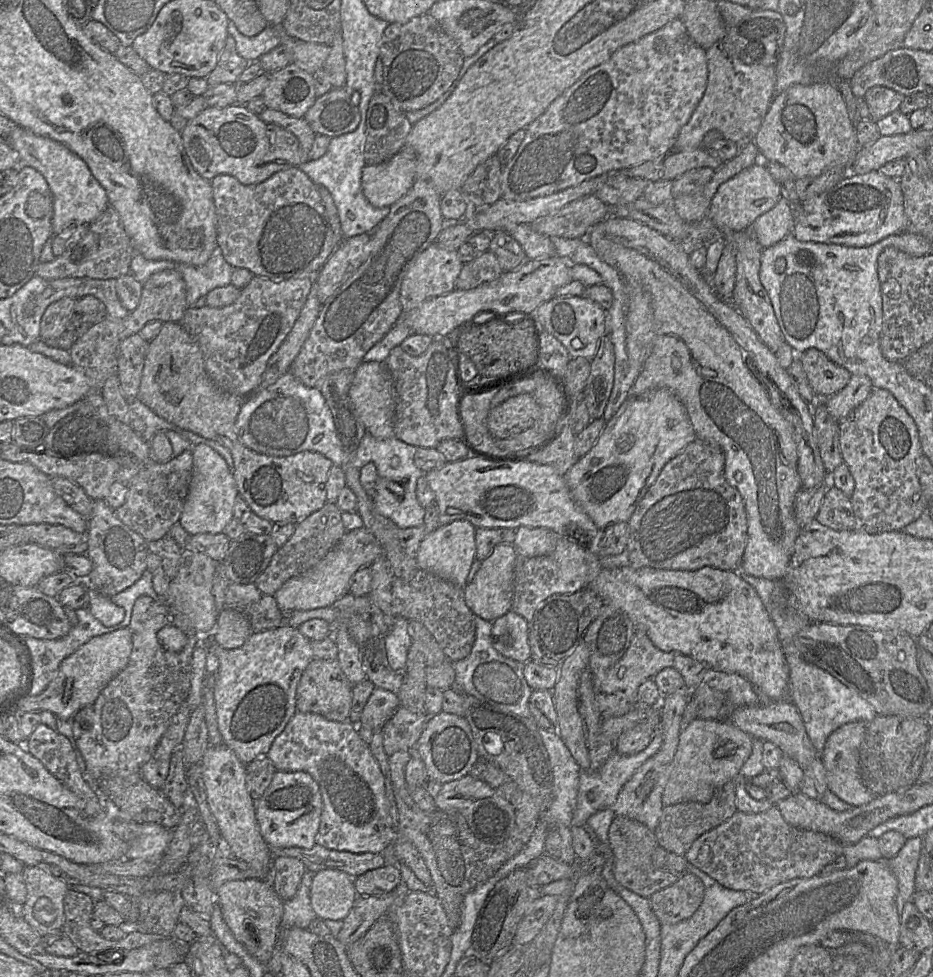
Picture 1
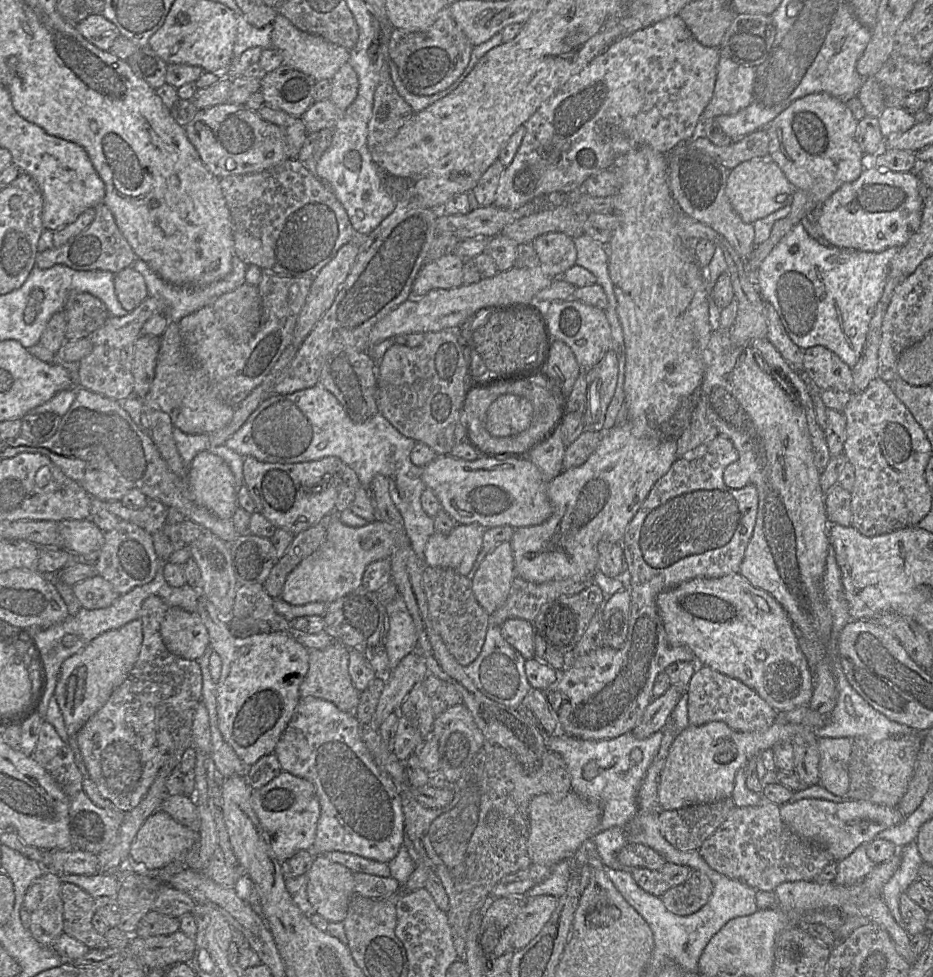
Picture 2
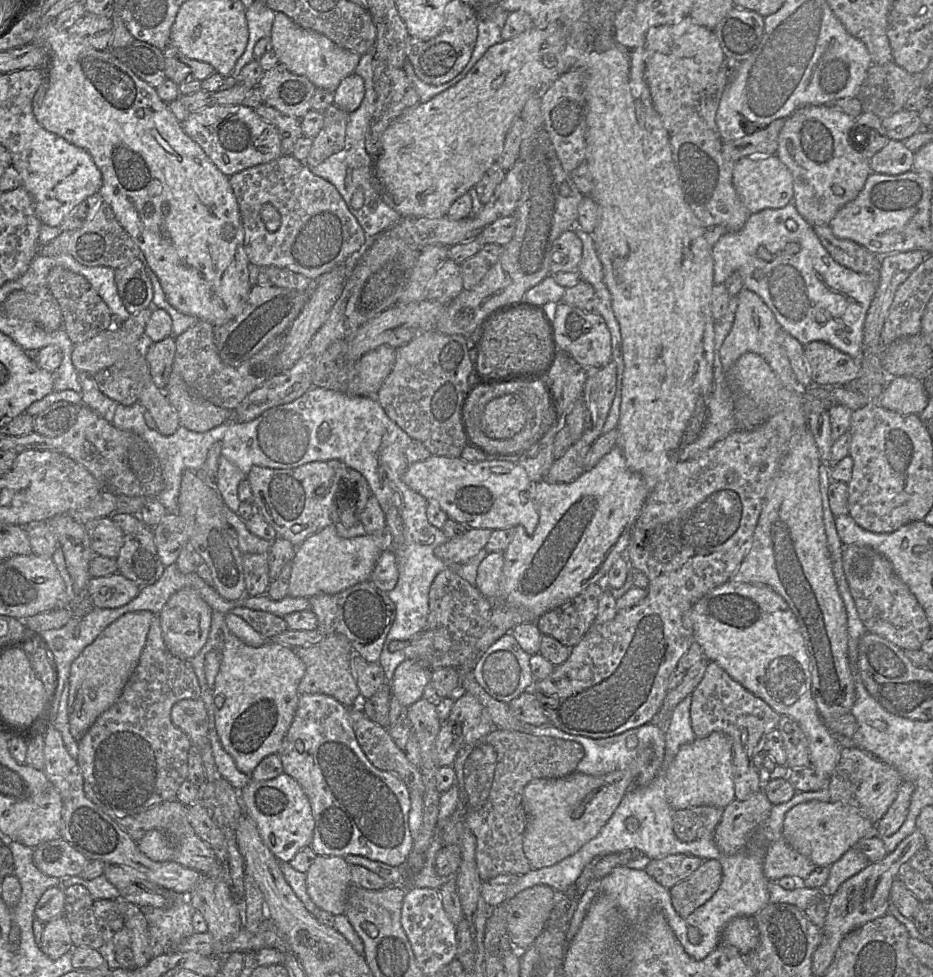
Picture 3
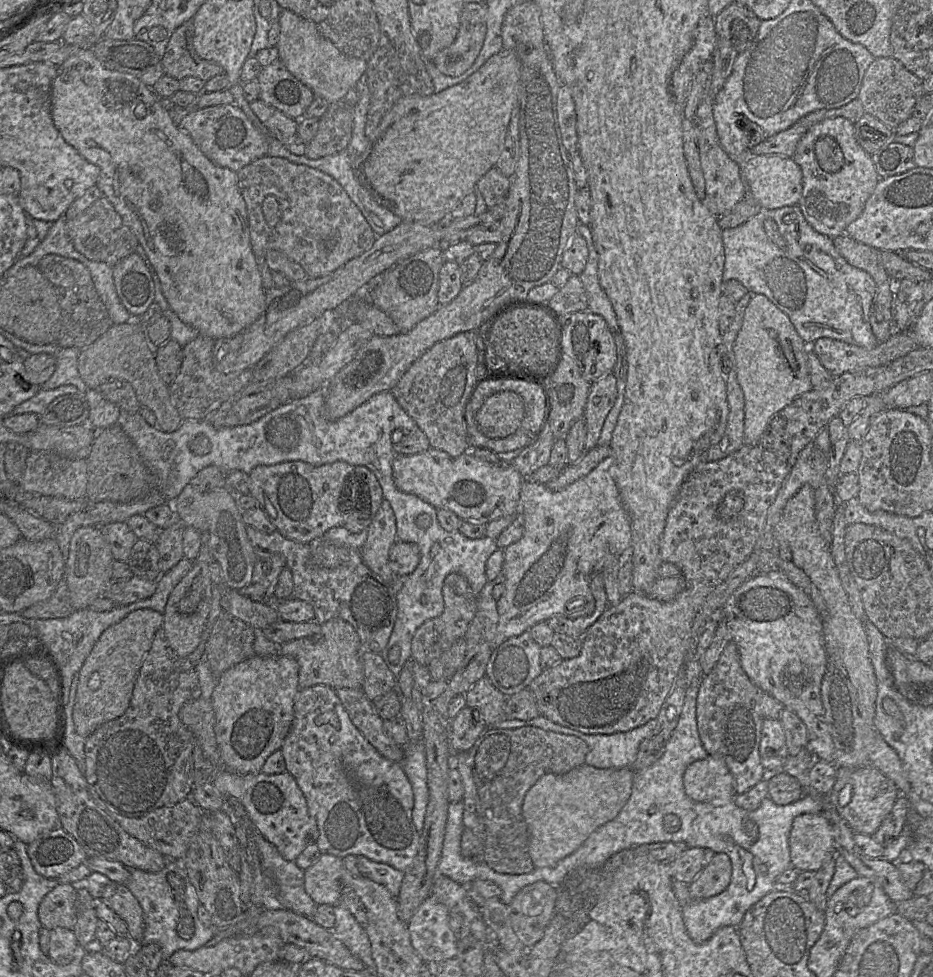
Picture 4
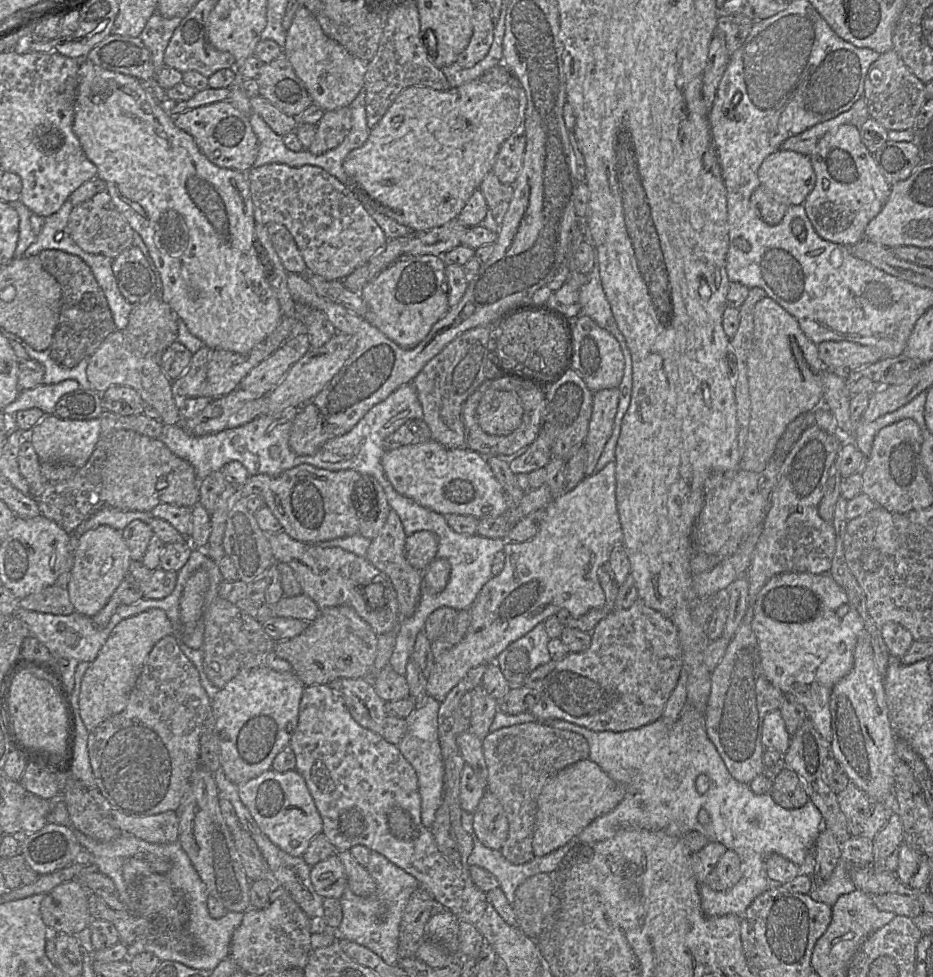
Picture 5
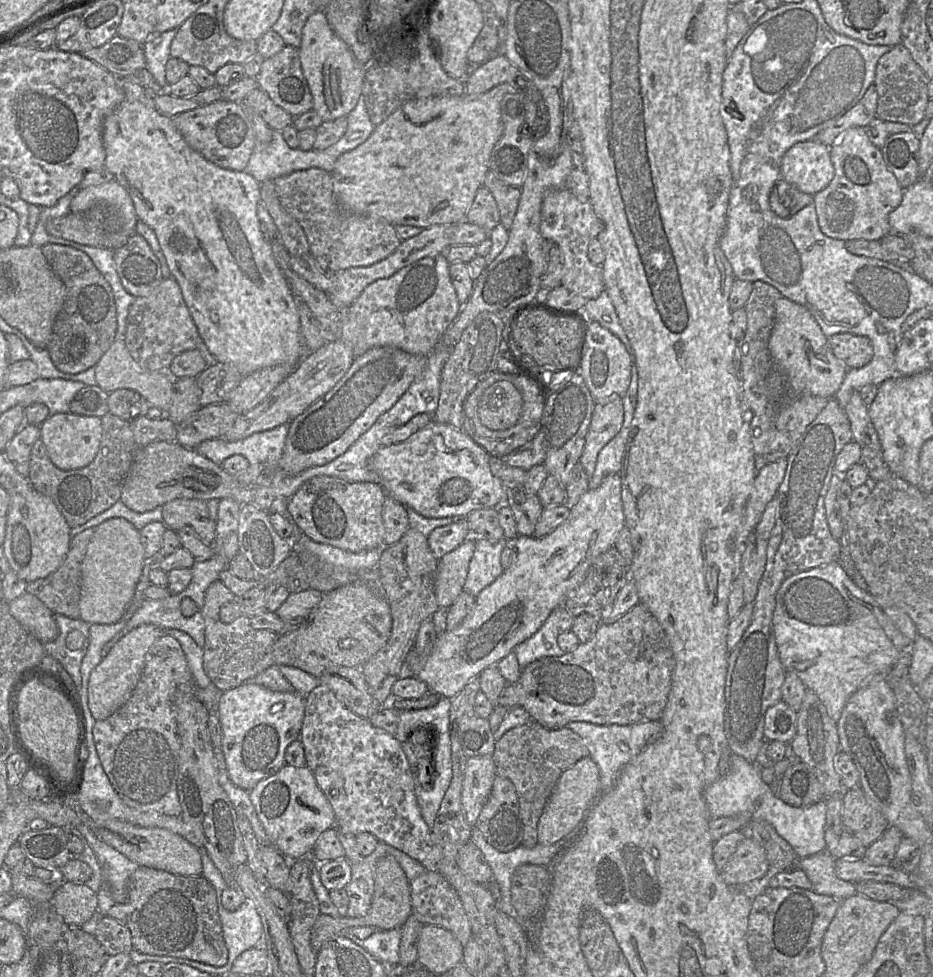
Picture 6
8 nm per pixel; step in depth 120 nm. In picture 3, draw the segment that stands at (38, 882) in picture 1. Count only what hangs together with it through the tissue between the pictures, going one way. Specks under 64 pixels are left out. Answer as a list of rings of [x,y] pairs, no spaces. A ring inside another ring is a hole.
[[[65,914],[44,924],[40,948],[49,958],[56,960],[73,947],[70,924]]]

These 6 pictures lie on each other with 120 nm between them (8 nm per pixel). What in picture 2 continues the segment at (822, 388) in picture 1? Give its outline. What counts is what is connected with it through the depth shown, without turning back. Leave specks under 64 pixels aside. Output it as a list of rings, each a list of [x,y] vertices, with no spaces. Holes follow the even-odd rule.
[[[815,345],[803,351],[802,374],[818,391],[833,390],[840,394],[852,391],[852,369],[824,346]]]

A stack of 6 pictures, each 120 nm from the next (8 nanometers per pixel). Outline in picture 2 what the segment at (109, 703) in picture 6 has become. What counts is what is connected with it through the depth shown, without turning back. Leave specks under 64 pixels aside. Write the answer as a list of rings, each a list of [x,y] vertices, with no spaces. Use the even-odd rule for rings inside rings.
[[[135,619],[118,629],[100,634],[84,649],[62,663],[53,696],[57,700],[70,737],[77,735],[85,722],[126,679],[139,655],[142,638],[141,621]]]

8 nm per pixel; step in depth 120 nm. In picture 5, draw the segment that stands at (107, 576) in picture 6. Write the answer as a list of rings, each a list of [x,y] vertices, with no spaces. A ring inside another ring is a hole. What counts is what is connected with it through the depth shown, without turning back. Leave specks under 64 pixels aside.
[[[100,525],[83,533],[74,553],[68,582],[69,598],[75,612],[90,618],[98,614],[128,575],[131,561],[122,531],[108,525]]]

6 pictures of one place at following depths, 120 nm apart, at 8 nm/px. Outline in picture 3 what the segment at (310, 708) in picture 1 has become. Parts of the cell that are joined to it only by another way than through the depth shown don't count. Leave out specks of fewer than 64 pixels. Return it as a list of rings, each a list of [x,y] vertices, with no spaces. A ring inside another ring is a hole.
[[[341,634],[324,635],[317,644],[293,648],[306,666],[298,691],[299,694],[322,693],[334,697],[351,708],[361,701],[361,694],[351,666],[354,650],[349,640]]]

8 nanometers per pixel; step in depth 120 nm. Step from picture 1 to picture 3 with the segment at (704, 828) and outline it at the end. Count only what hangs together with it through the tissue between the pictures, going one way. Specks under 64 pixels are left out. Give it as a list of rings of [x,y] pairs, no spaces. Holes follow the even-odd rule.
[[[696,806],[672,813],[673,830],[682,842],[692,842],[715,830],[723,816],[723,809],[715,806]]]

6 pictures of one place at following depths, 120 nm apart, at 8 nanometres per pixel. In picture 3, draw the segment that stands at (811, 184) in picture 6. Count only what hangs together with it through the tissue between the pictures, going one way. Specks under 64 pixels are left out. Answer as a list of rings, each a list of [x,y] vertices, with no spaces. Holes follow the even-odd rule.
[[[776,156],[745,157],[735,163],[733,184],[750,214],[765,209],[779,209],[793,203],[793,176],[786,165]]]

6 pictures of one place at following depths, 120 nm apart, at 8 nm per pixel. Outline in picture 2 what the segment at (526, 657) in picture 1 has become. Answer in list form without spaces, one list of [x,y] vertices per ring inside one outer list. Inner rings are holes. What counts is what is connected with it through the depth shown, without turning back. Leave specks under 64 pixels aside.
[[[520,618],[506,620],[500,626],[503,638],[515,648],[525,660],[535,657],[534,635],[532,622]]]

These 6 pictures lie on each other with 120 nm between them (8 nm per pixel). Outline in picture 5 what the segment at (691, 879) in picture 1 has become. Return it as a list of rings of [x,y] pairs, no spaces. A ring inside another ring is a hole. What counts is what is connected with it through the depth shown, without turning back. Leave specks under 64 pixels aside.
[[[727,849],[701,884],[715,891],[725,891],[736,885],[741,876],[740,857],[735,851]]]

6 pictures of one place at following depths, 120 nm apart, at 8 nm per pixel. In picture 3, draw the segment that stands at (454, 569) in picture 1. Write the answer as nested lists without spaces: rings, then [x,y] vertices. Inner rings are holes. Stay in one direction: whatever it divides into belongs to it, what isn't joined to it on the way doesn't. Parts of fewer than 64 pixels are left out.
[[[469,528],[458,537],[452,537],[434,550],[436,557],[444,562],[465,563],[485,548],[493,530]]]

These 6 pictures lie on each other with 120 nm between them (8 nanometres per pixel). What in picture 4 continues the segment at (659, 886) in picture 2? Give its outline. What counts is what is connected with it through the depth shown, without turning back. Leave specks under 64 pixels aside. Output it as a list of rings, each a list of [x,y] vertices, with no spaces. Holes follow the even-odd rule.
[[[688,848],[679,857],[668,863],[672,881],[690,884],[710,863],[715,853],[708,848]]]

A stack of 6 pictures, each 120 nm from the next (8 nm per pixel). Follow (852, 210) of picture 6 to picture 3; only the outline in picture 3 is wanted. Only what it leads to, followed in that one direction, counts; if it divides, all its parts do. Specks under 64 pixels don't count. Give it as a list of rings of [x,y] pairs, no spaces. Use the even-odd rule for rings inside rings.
[[[808,105],[786,118],[781,128],[776,156],[793,176],[797,211],[812,226],[829,226],[836,213],[859,195],[872,173],[870,159],[855,142],[855,123],[829,105]]]

